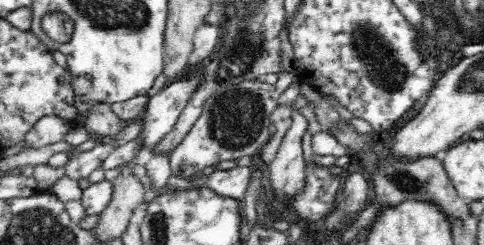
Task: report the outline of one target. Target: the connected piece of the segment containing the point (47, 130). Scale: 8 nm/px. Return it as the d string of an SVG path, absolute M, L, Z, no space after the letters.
M46 115L38 119L30 132L26 135L25 140L32 148L40 148L47 144L60 142L67 134L70 133L69 121L58 115Z

